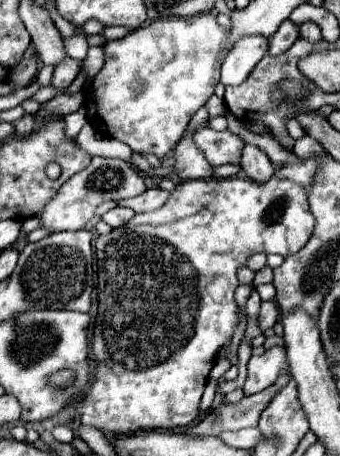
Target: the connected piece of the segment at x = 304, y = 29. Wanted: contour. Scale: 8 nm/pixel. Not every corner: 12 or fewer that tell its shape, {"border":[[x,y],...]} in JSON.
{"border":[[304,21],[298,29],[310,41],[322,39],[320,27]]}

